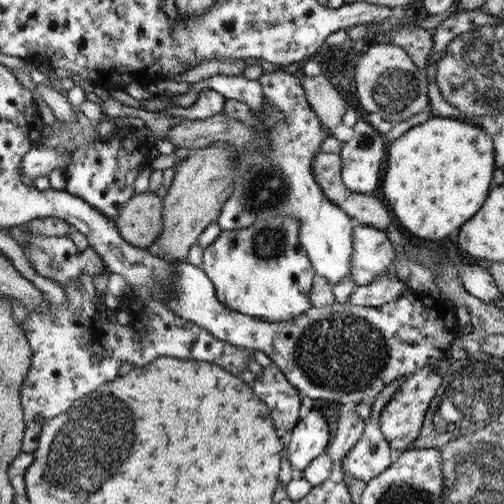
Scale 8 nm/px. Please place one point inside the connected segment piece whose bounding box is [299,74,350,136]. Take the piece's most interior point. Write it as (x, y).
(328, 104)

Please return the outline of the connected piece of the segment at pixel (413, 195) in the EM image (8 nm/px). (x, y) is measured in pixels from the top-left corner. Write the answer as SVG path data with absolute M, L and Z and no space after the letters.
M434 116L413 126L399 138L391 139L382 194L400 228L419 240L438 241L449 237L466 220L476 216L486 203L494 174L495 146L492 146L492 141L486 129L471 124L469 119Z

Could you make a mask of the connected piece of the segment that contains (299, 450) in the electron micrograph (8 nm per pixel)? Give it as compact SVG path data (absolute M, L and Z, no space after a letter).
M310 410L300 424L291 430L288 460L291 468L303 471L329 447L330 430L318 410Z

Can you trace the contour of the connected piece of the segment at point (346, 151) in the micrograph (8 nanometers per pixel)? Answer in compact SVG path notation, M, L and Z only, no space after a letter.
M358 120L352 130L353 136L340 151L341 178L347 190L372 196L372 190L380 182L386 146L382 136L367 121Z

